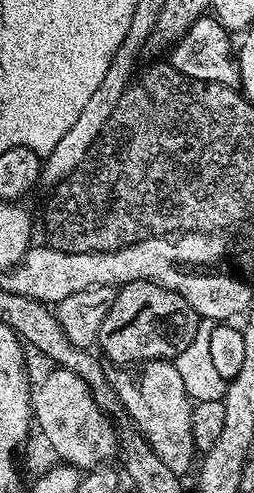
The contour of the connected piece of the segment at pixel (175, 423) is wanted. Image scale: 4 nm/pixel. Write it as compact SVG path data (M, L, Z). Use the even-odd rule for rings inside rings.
M152 359L138 369L128 369L123 365L115 365L107 371L107 379L115 390L115 397L120 408L127 410L134 426L147 439L148 445L157 453L157 457L173 473L186 476L187 470L197 459L193 429L191 428L191 409L193 400L186 393L184 382L177 373L174 362L166 359Z

